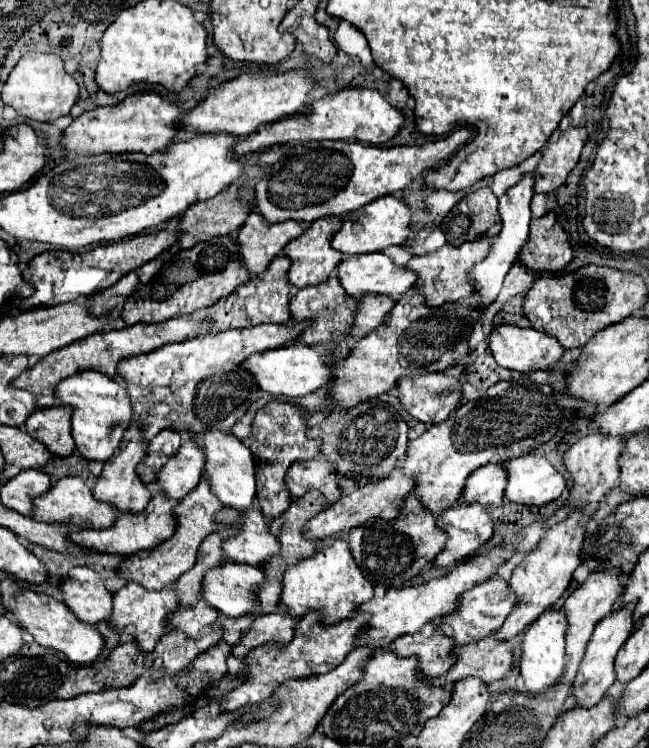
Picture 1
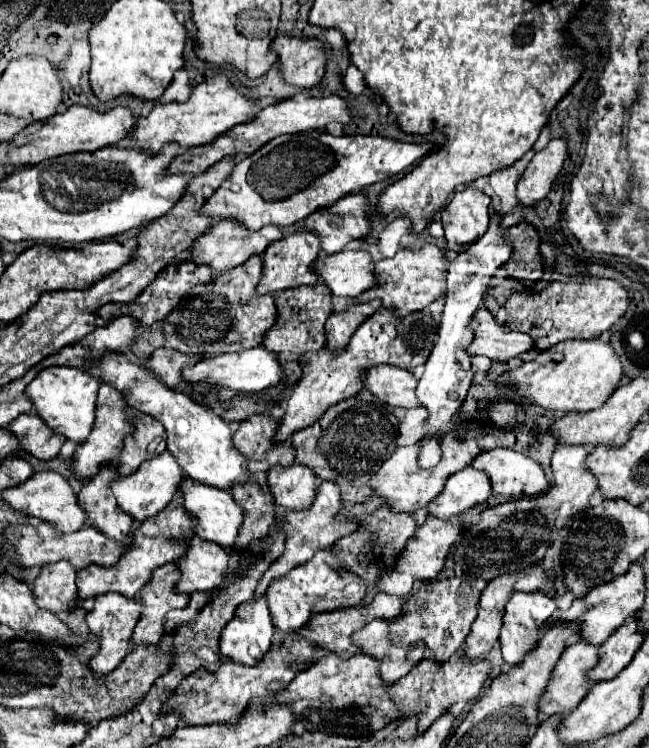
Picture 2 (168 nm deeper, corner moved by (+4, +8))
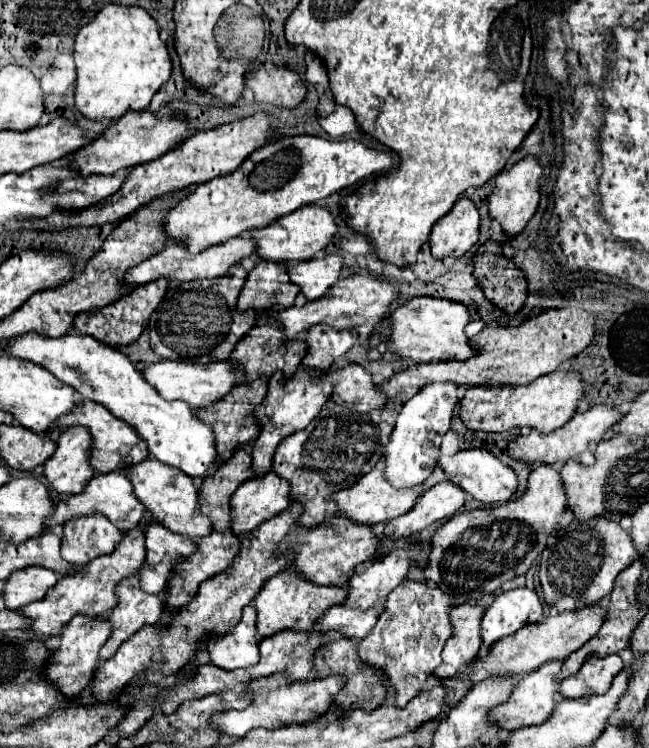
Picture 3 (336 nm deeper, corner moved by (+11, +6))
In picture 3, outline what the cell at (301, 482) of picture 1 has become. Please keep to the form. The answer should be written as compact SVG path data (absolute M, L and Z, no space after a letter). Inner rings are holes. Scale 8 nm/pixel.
M268 472L264 476L256 476L256 478L246 480L232 494L232 514L236 516L236 520L232 520L232 522L236 524L236 532L252 532L264 520L282 514L290 506L290 502L292 502L290 482L284 480L284 478L280 478L276 472Z

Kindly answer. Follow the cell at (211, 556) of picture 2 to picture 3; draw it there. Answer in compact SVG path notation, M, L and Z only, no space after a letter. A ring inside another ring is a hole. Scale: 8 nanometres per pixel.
M152 522L146 526L146 548L148 560L140 570L144 592L166 596L166 588L174 576L174 566L196 552L196 542L188 536L176 536L168 528Z

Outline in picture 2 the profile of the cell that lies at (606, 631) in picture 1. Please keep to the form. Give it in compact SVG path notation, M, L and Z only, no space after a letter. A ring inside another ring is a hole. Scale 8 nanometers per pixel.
M585 642L567 646L567 650L563 650L563 658L559 658L559 666L555 666L555 674L551 676L551 686L547 686L543 702L539 702L539 710L547 716L571 712L589 692L591 682L585 678L585 670L595 664L597 646Z

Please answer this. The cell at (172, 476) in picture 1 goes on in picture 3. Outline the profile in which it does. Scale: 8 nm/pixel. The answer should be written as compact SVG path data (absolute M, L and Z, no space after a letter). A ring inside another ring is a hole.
M112 472L112 474L96 474L88 486L84 488L84 492L74 494L74 496L66 496L58 502L56 512L52 514L52 518L48 518L48 528L52 528L54 524L64 524L74 516L82 516L82 514L92 514L92 512L102 512L104 516L110 518L112 524L116 524L120 530L132 530L144 516L146 516L146 506L134 496L134 486L128 478L126 472Z

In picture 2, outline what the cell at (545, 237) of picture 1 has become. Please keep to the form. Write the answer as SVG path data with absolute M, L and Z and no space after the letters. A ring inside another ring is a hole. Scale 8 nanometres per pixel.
M527 222L507 228L507 242L511 242L511 262L503 266L507 278L519 280L531 288L543 276L543 260L539 254L539 236Z

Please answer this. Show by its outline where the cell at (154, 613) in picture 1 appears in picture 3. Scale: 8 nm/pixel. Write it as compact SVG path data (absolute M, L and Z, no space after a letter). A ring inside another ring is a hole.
M76 616L72 618L66 628L62 628L62 644L56 648L56 656L48 662L48 680L54 680L54 684L66 694L76 696L76 692L82 692L92 680L94 670L98 666L98 652L104 646L104 642L112 634L112 624L102 616Z

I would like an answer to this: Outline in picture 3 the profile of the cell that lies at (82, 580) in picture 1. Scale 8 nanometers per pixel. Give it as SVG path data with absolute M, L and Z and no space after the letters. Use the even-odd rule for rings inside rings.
M40 566L14 572L4 586L4 600L10 610L20 610L26 604L42 600L46 592L58 582L56 572Z

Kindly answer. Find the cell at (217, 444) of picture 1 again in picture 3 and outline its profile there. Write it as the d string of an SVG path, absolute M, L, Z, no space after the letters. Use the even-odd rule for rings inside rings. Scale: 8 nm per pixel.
M24 334L12 342L4 342L8 356L32 360L50 370L58 380L76 388L84 398L104 404L114 416L132 424L142 440L146 440L150 454L162 464L174 466L192 478L206 478L208 468L216 462L216 438L208 424L204 424L194 410L182 400L164 400L156 388L134 368L130 358L92 336L60 336L46 338L40 334Z

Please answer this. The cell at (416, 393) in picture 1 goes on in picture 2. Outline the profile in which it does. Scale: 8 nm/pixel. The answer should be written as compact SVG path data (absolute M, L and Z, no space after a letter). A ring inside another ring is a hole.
M391 364L369 366L363 370L363 388L383 404L399 408L417 408L417 380L405 370Z

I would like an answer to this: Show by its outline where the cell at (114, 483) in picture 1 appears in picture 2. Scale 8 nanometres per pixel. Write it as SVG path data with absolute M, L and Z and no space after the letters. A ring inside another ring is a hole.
M109 466L101 468L101 472L79 492L77 500L79 506L89 514L89 526L117 542L123 542L131 532L133 518L117 506L109 486L113 480L117 480L117 470Z

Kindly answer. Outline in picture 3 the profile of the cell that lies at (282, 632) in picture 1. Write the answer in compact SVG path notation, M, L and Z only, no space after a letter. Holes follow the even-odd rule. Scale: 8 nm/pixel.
M252 606L244 608L242 620L224 636L214 636L206 644L212 664L232 670L248 668L260 660L258 650L258 632L256 632L256 610Z

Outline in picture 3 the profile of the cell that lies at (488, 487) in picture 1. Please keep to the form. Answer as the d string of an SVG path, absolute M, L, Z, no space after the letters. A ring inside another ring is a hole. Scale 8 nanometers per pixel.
M446 478L436 486L432 486L430 490L426 490L410 512L398 516L396 520L390 520L386 524L384 536L408 538L434 522L452 518L464 508L464 504L466 504L466 492Z

